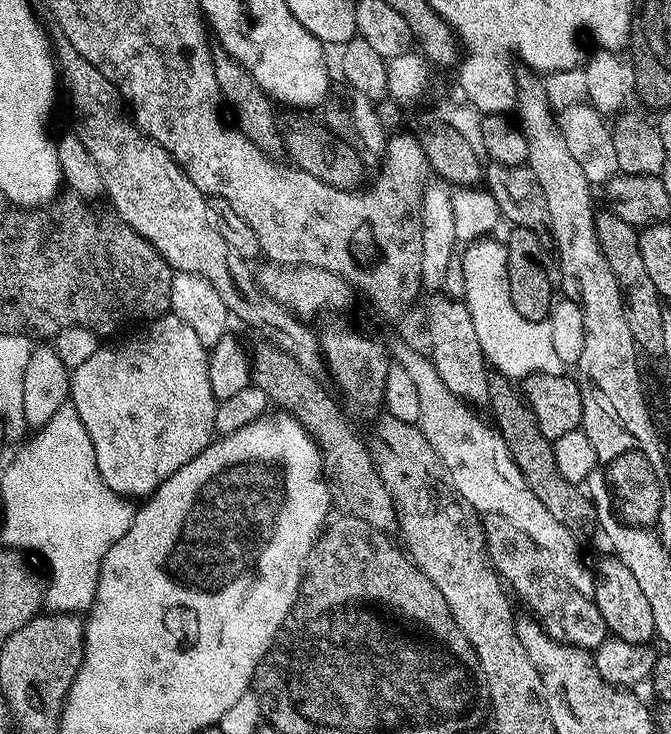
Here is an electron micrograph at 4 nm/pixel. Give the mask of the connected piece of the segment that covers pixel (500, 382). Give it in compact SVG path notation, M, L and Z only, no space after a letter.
M493 375L488 381L486 404L492 407L491 419L494 421L494 427L504 437L514 462L529 483L530 490L542 500L546 510L564 526L571 530L593 527L594 509L591 499L577 485L566 482L566 478L558 474L558 462L554 462L552 449L553 441L548 440L546 434L542 434L534 410L523 395L517 389L515 392L511 386L513 385L503 376Z

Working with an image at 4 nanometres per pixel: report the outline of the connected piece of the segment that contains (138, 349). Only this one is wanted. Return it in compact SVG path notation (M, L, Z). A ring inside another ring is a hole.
M171 314L158 317L145 328L148 329L141 336L132 336L125 344L116 344L113 348L97 347L96 352L90 354L90 358L86 358L86 362L82 362L82 366L71 369L70 372L70 407L78 414L82 426L86 426L86 434L90 434L98 474L102 478L102 482L106 482L106 486L110 486L110 490L114 490L119 496L125 498L133 498L132 496L147 498L156 493L158 486L162 486L162 482L172 479L172 475L179 472L182 466L186 466L186 462L198 458L202 454L202 450L210 447L216 432L218 401L210 388L210 370L208 369L210 352L205 348L202 338L198 338L198 334L194 334L194 329L187 322L182 322L182 318Z

